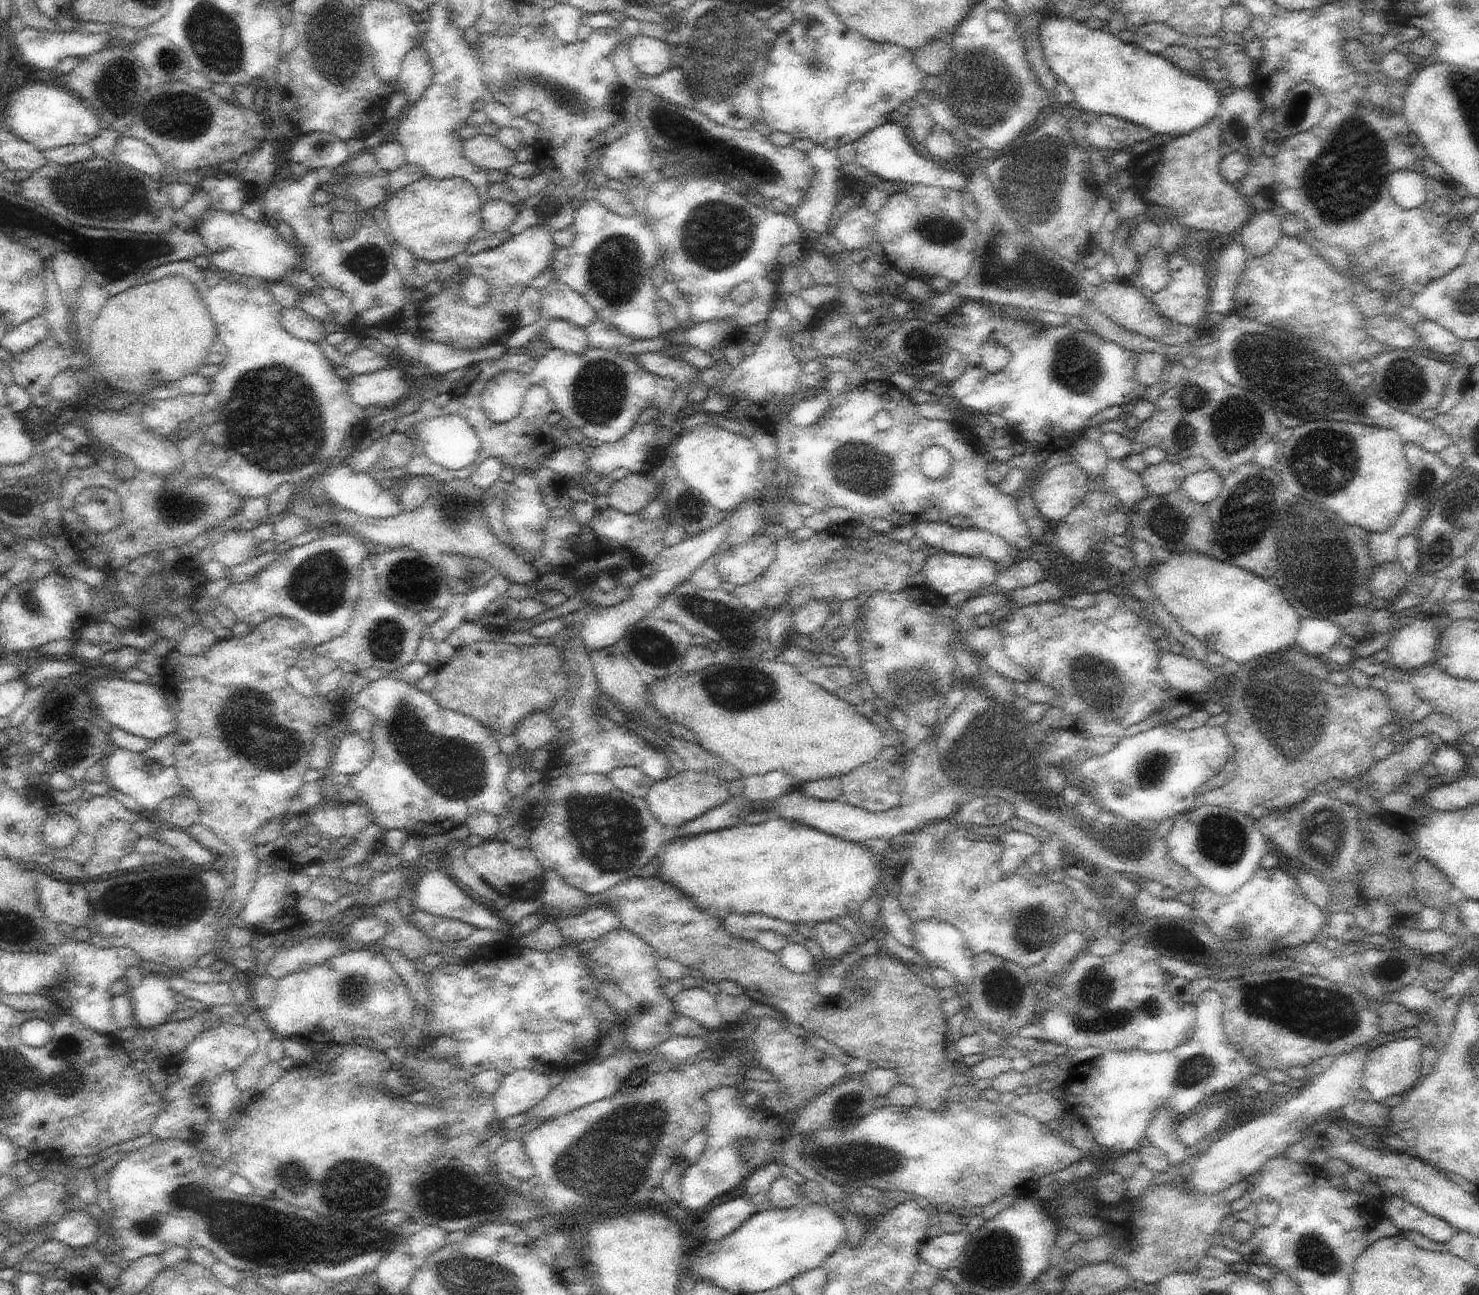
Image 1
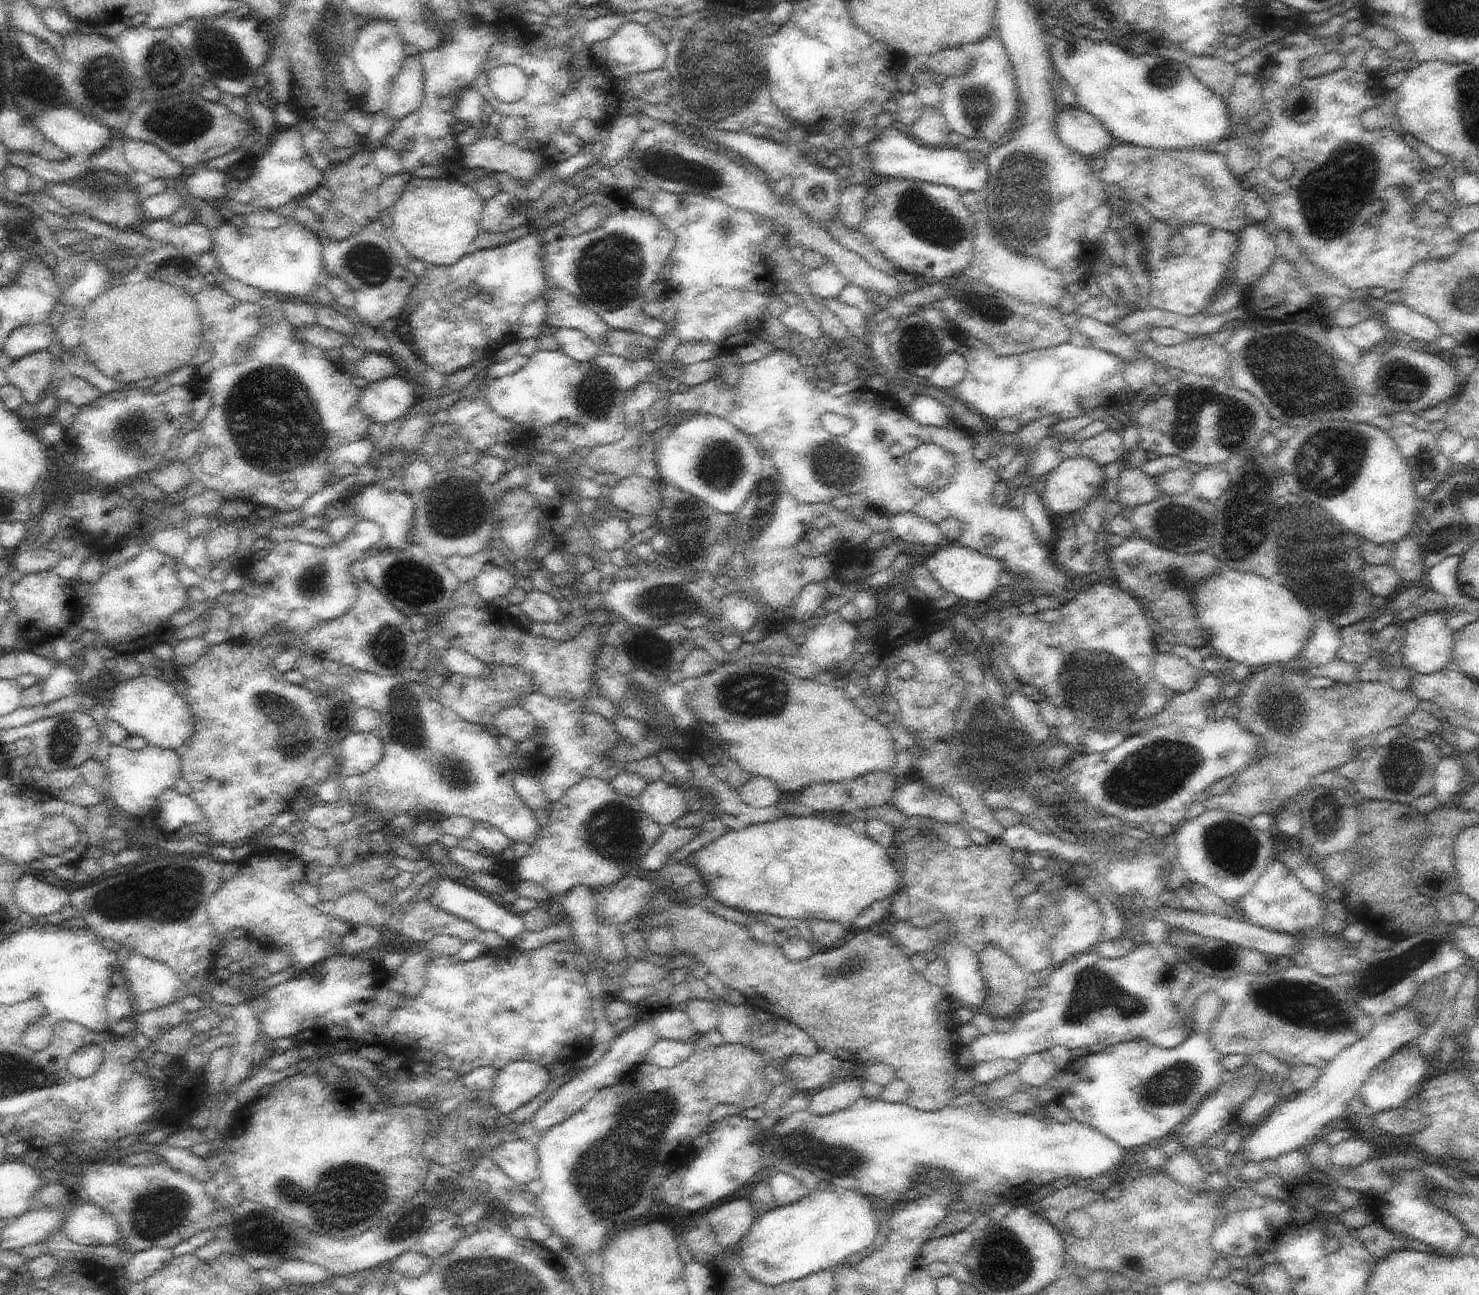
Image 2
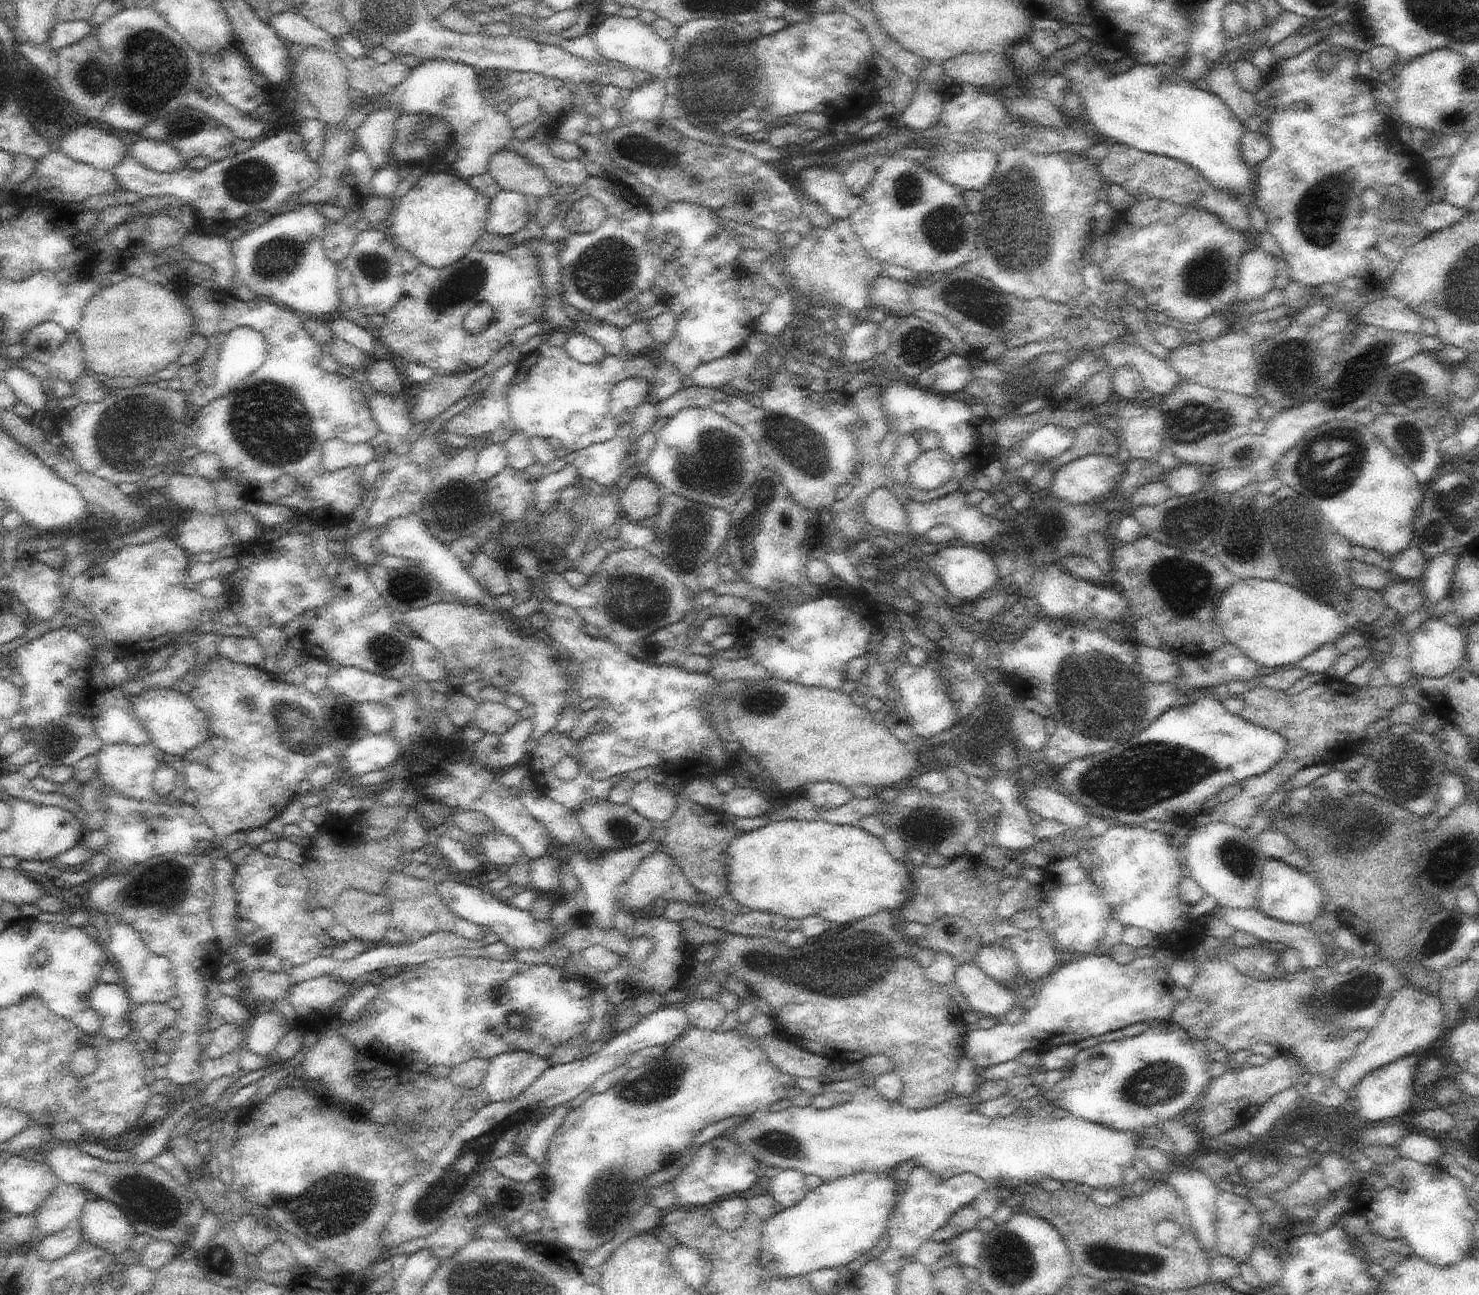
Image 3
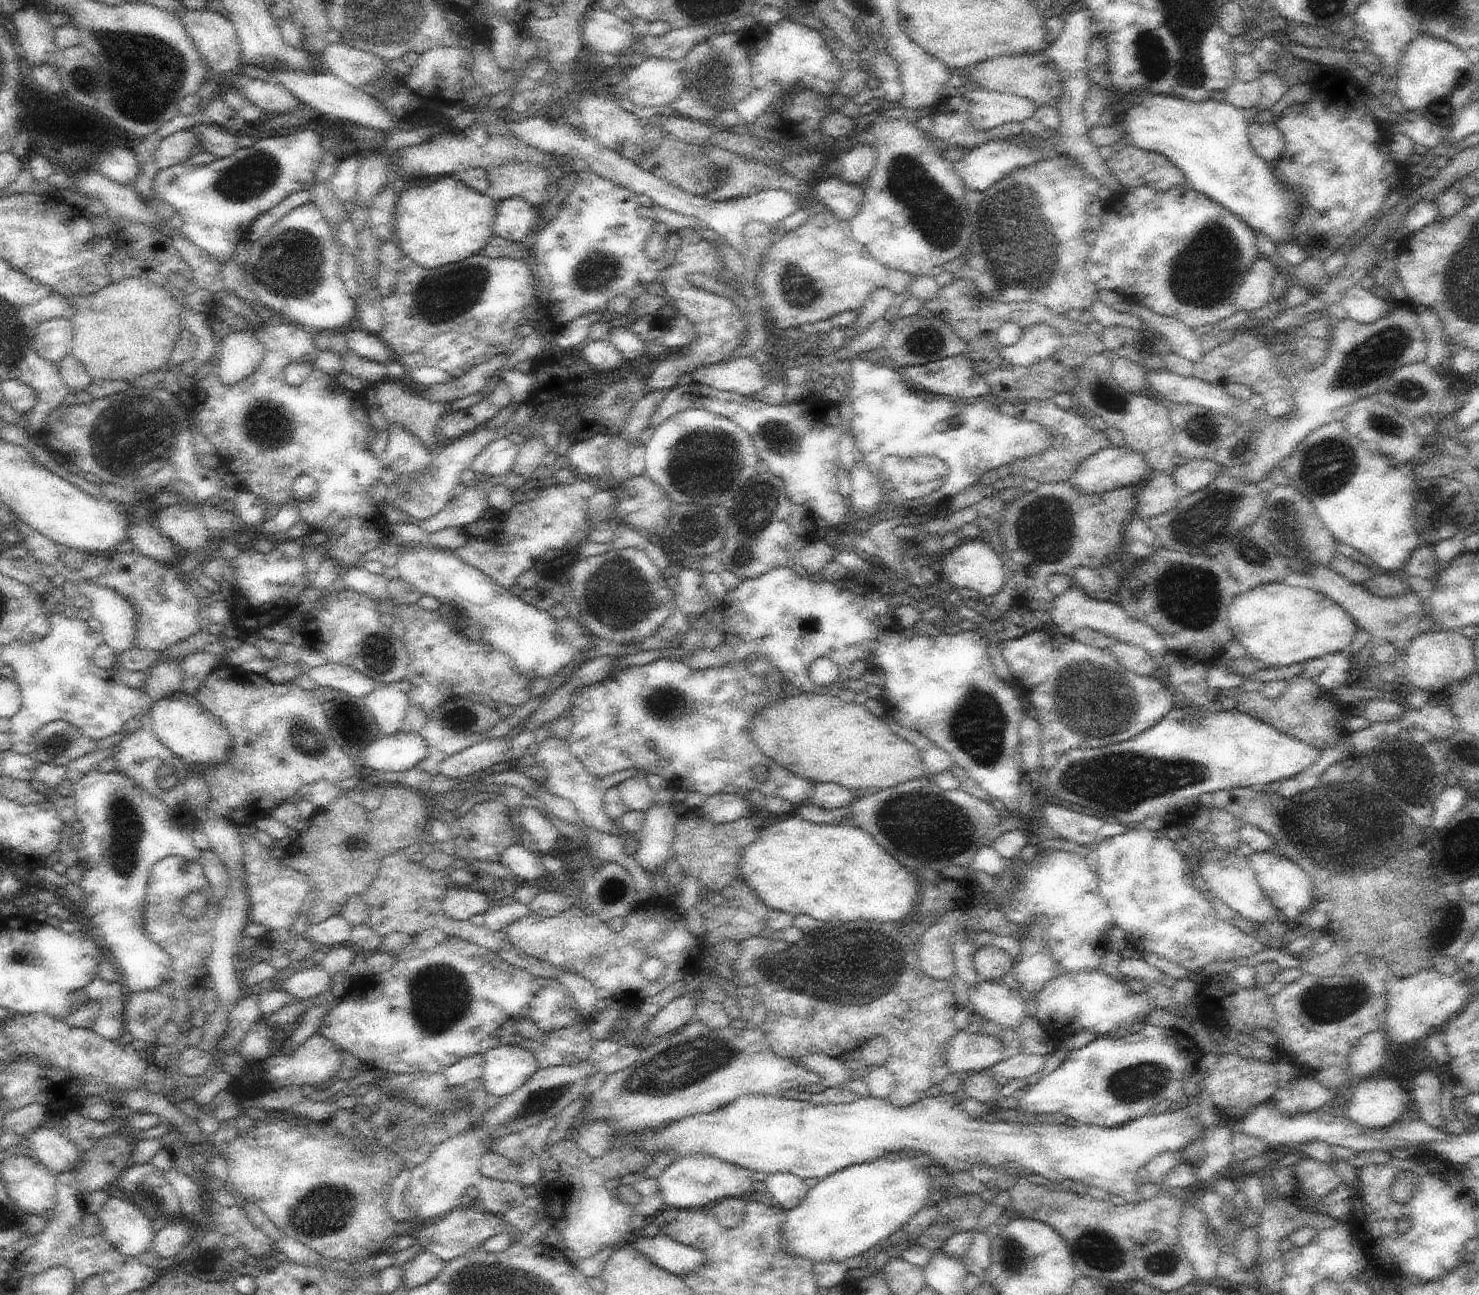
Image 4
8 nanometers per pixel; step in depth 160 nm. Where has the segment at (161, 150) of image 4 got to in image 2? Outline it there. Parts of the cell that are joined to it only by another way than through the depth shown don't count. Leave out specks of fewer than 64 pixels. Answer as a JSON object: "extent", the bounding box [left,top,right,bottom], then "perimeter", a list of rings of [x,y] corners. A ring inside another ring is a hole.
{"extent":[123,139,183,179],"perimeter":[[[138,139],[123,140],[123,153],[135,172],[145,172],[154,179],[178,179],[183,166],[163,153],[158,146]]]}

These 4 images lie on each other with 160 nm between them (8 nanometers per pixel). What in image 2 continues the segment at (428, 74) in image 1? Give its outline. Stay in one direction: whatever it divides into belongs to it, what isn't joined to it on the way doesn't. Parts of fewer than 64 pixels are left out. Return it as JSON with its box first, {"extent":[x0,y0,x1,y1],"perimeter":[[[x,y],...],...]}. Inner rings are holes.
{"extent":[387,53,426,124],"perimeter":[[[419,53],[408,55],[396,77],[387,107],[388,116],[398,124],[424,102],[426,75]]]}

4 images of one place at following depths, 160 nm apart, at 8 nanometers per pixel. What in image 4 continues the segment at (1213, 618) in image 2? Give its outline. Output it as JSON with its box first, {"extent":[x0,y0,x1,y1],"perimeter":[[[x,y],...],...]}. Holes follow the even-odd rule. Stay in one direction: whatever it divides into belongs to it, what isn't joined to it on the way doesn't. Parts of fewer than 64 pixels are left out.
{"extent":[1228,583,1359,667],"perimeter":[[[1268,583],[1242,592],[1228,609],[1228,624],[1236,639],[1264,667],[1292,666],[1346,650],[1359,626],[1339,604],[1314,588]]]}

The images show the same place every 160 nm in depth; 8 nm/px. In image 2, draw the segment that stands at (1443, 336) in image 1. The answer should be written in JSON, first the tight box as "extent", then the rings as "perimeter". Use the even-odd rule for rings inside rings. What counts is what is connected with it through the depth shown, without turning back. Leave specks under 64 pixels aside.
{"extent":[1378,303,1445,344],"perimeter":[[[1391,303],[1386,311],[1378,313],[1392,333],[1402,332],[1409,335],[1410,342],[1436,344],[1445,334],[1437,322],[1408,308],[1404,303]]]}

